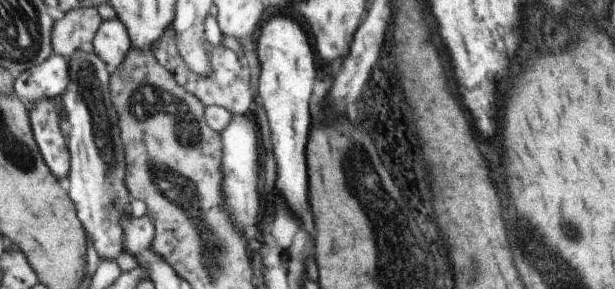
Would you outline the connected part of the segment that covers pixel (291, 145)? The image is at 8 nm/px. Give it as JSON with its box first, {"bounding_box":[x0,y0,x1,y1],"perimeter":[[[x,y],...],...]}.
{"bounding_box":[257,17,317,215],"perimeter":[[[273,17],[265,21],[257,41],[261,75],[259,77],[259,101],[269,113],[273,129],[273,151],[277,155],[279,179],[277,189],[289,203],[289,207],[303,215],[309,207],[309,171],[307,171],[307,141],[311,131],[311,95],[317,81],[317,59],[315,49],[307,31],[291,17]]]}

